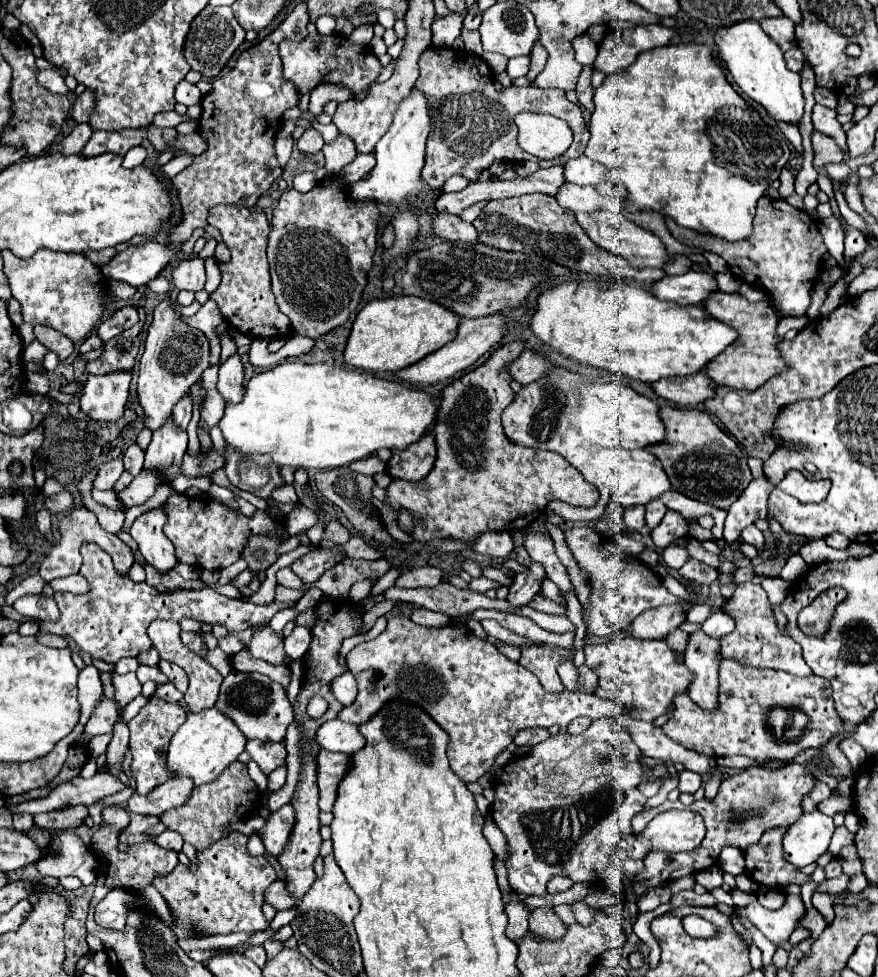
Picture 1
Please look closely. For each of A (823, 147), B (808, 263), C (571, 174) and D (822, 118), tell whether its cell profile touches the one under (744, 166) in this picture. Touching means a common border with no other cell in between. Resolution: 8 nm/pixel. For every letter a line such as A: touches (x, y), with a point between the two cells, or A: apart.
A: apart
B: touches (717, 235)
C: touches (599, 162)
D: apart

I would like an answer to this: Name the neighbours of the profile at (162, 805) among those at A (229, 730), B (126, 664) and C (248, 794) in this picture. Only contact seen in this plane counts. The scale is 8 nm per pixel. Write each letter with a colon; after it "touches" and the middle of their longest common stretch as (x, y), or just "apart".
A: touches (188, 777)
B: apart
C: touches (180, 805)

